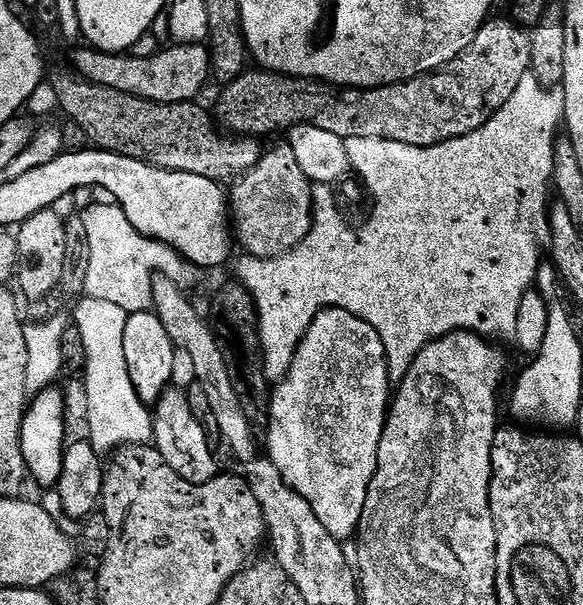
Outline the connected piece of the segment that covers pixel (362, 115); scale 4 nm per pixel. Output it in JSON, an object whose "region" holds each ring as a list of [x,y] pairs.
{"region":[[[490,18],[485,21],[479,34],[475,34],[471,46],[467,46],[463,54],[459,54],[436,72],[425,72],[410,80],[402,80],[399,84],[382,84],[380,88],[342,88],[312,78],[283,76],[264,70],[246,70],[222,87],[225,89],[217,100],[215,120],[222,129],[250,138],[266,138],[265,136],[279,131],[280,128],[288,130],[306,124],[319,126],[319,130],[331,130],[331,134],[339,134],[339,138],[344,140],[379,138],[426,148],[466,136],[483,127],[503,107],[507,98],[515,94],[515,86],[519,86],[519,82],[523,82],[523,78],[530,75],[530,66],[529,32],[513,23],[512,19]]]}

